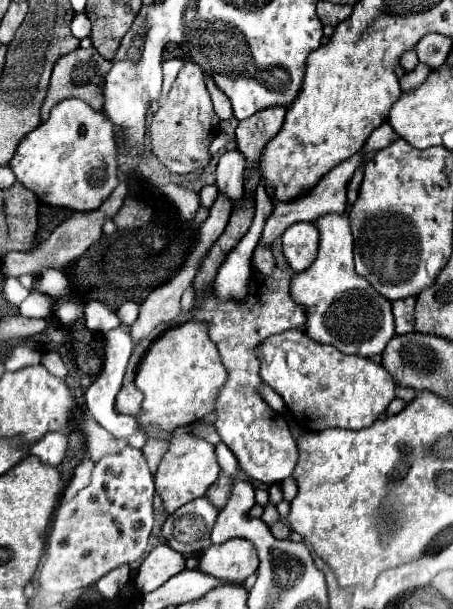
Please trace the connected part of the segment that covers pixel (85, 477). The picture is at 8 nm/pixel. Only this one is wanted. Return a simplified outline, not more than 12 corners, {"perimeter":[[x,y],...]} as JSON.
{"perimeter":[[83,459],[63,499],[71,501],[83,487],[91,483],[93,461]]}

